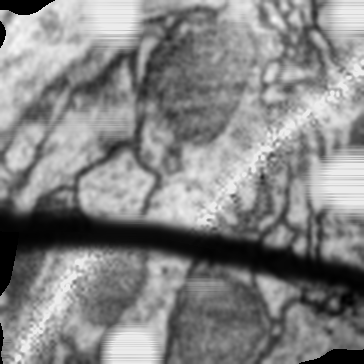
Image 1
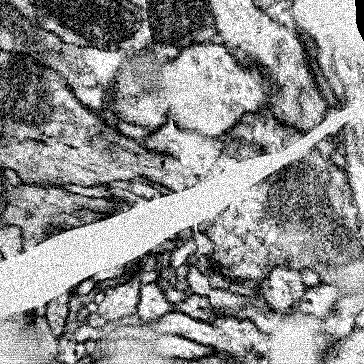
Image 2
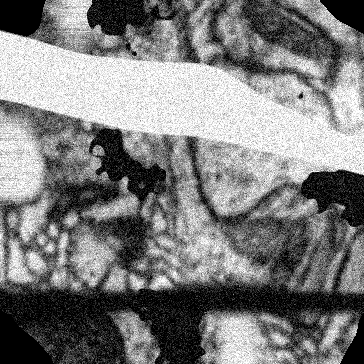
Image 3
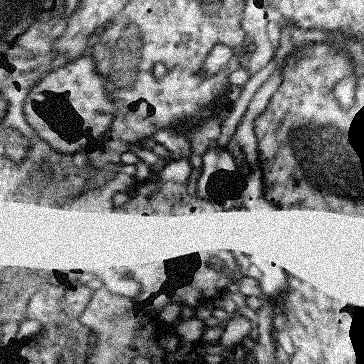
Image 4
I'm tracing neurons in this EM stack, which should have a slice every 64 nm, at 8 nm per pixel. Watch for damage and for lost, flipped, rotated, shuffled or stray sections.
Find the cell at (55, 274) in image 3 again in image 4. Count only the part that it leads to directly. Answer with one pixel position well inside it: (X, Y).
(251, 287)

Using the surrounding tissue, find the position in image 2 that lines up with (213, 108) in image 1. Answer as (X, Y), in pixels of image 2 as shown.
(272, 210)

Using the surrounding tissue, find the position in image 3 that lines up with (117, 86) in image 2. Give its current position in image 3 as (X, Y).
(215, 0)

